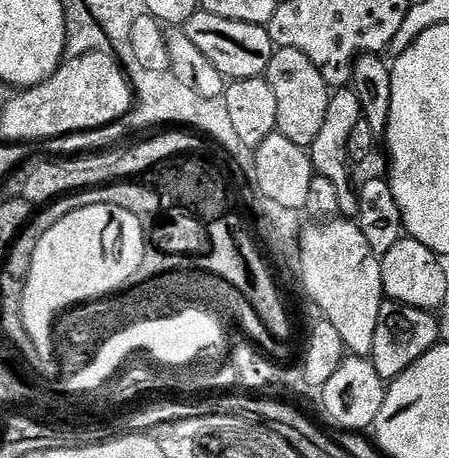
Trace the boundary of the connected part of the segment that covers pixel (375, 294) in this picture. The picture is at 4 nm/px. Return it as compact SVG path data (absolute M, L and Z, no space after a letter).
M336 217L326 221L315 221L302 228L297 240L299 251L299 279L303 282L304 296L317 303L323 318L341 336L344 348L351 355L370 356L373 349L373 333L377 333L377 317L385 302L381 281L381 259L369 249L365 233L361 233L358 222L347 217Z

